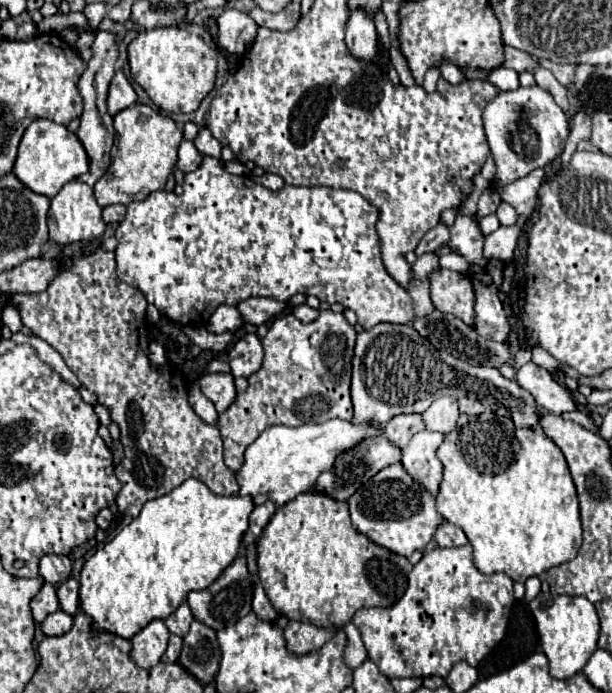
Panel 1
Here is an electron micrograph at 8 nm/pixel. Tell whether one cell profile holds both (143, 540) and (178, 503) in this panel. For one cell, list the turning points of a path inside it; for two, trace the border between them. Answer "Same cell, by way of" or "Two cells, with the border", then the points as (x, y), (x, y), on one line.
Same cell, by way of (156, 519)

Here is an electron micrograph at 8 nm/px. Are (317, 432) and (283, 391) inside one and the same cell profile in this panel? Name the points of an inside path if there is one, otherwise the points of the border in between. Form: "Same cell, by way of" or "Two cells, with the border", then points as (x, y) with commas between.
Two cells, with the border (242, 466), (246, 449), (272, 425), (297, 427), (312, 423), (323, 423), (332, 419), (351, 421)

